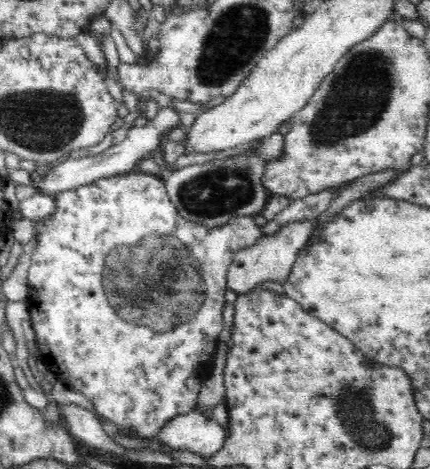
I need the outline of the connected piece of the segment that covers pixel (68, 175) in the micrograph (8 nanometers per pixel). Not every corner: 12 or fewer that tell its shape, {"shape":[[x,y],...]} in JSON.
{"shape":[[161,107],[95,156],[66,158],[33,175],[55,195],[101,178],[142,171],[181,117]]}

